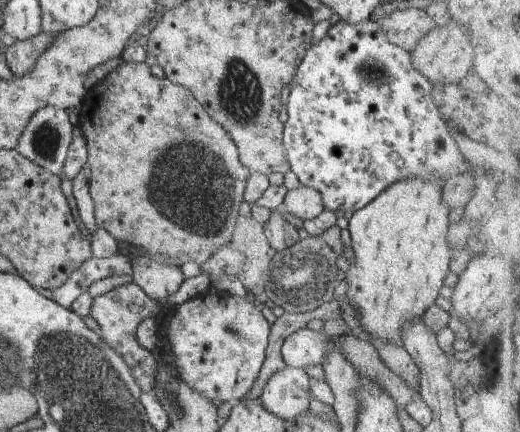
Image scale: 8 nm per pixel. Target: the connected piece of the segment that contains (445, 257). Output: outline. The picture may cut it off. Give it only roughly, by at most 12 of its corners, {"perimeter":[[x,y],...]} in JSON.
{"perimeter":[[442,181],[349,220],[361,329],[403,346],[449,273]]}

